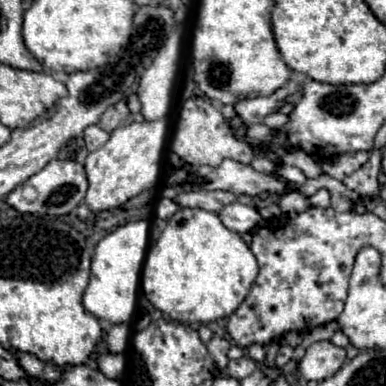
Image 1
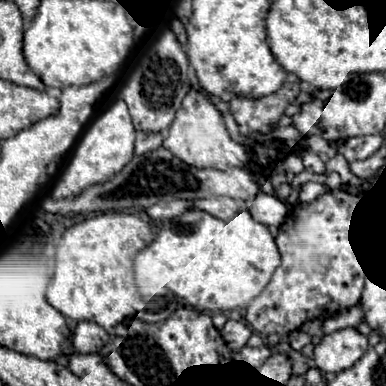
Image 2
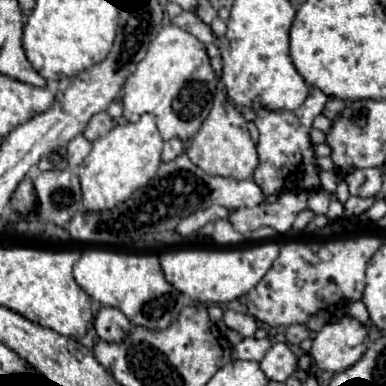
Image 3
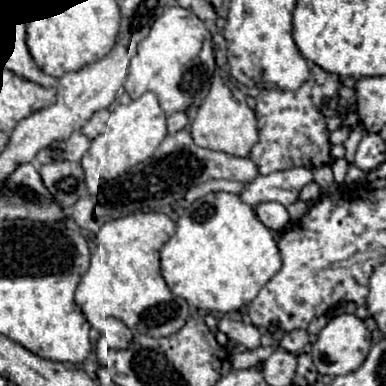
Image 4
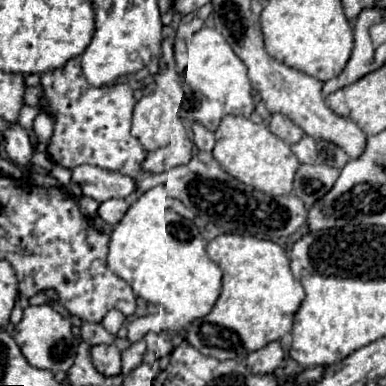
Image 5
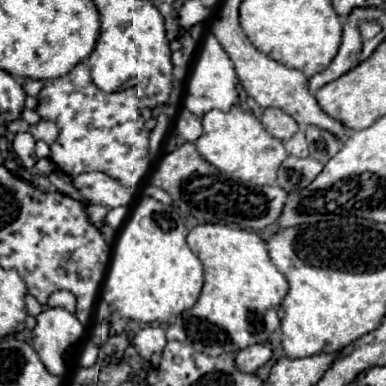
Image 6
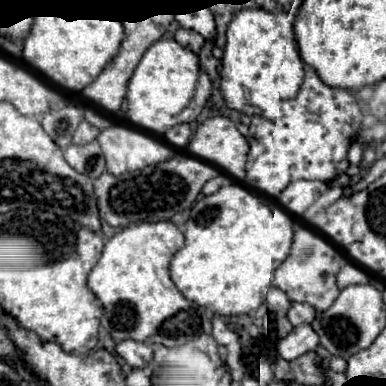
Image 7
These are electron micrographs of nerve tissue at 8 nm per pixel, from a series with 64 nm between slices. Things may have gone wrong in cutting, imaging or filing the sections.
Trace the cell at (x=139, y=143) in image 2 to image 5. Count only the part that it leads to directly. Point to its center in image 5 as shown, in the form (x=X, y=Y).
(x=204, y=141)

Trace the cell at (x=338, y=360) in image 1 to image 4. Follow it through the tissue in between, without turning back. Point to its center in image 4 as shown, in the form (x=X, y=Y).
(x=342, y=345)

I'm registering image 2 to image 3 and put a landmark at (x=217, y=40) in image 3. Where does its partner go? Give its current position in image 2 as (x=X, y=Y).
(x=184, y=20)

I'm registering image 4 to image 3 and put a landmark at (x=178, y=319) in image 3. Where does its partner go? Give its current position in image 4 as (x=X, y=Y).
(x=178, y=324)

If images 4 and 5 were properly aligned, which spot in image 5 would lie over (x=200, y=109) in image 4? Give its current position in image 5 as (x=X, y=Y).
(x=183, y=131)

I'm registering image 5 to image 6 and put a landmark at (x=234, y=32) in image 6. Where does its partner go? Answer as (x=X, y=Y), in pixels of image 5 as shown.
(x=249, y=40)

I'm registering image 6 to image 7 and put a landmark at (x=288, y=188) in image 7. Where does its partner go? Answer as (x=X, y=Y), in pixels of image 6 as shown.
(x=106, y=180)

